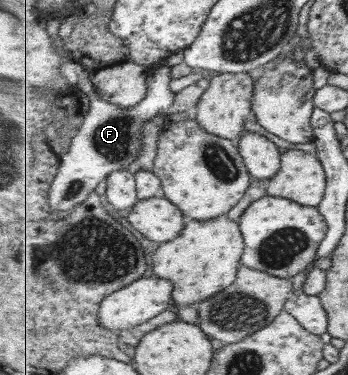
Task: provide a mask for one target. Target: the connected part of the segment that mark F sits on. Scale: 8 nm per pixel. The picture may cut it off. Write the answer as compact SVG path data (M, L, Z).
M163 66L158 70L150 71L147 79L147 96L137 102L135 106L119 106L99 96L97 89L89 95L91 97L91 111L84 116L82 126L77 135L71 139L67 153L62 154L62 165L51 185L49 195L49 207L54 213L71 213L73 207L82 204L85 199L97 189L99 183L106 181L115 171L129 169L133 165L141 151L143 151L143 123L153 121L159 113L164 114L163 130L169 130L175 123L183 123L194 117L197 104L184 112L165 114L175 105L175 92L171 90L169 67Z

